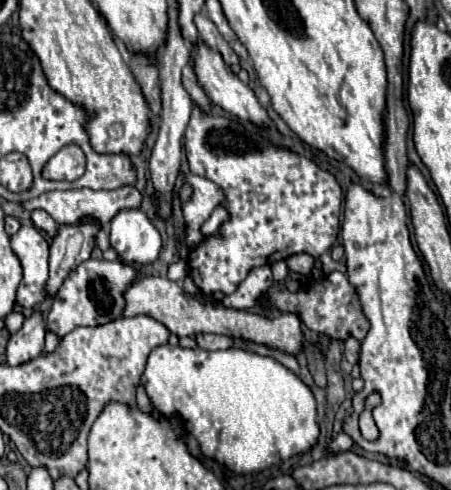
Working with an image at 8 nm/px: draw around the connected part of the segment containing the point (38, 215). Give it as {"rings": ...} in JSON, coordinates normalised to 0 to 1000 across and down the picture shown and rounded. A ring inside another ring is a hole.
{"rings":[[[73,429],[69,449],[86,469],[100,469],[109,482],[118,482],[126,473],[126,453],[100,429]]]}

